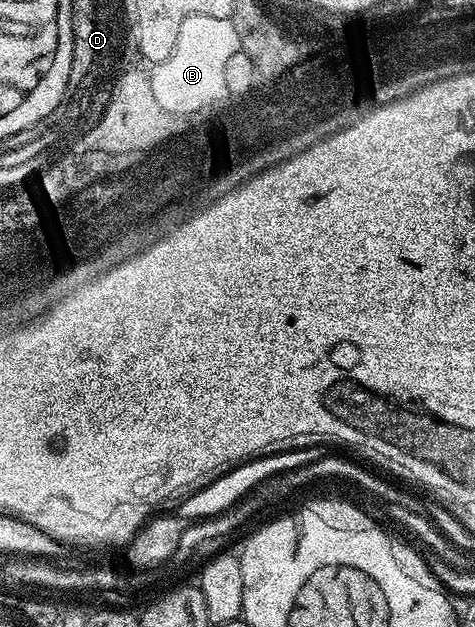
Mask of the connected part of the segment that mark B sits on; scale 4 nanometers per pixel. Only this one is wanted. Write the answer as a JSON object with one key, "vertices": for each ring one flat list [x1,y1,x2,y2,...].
{"vertices":[[187,17,179,29,179,37,175,37,175,49,171,49,171,57,167,61,156,64,148,72,151,89,157,94,157,99,165,107,173,111,192,111,216,96,221,95,221,87,224,85,224,69,232,64,233,55,241,47,240,34,235,31,231,19,223,17]]}

